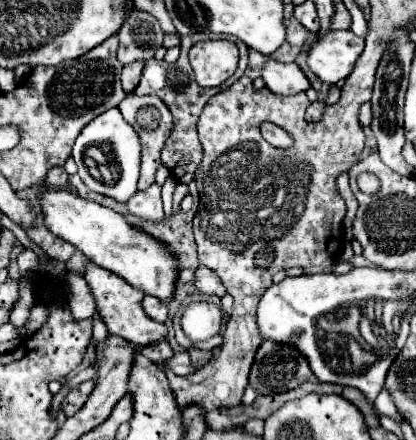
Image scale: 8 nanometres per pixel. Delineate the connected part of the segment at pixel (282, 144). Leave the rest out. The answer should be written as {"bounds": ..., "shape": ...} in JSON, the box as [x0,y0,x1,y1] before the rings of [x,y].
{"bounds":[260,122,292,148],"shape":[[[264,122],[260,126],[264,140],[274,146],[274,148],[290,148],[292,146],[292,134],[286,134],[284,128],[272,124],[272,122]]]}

